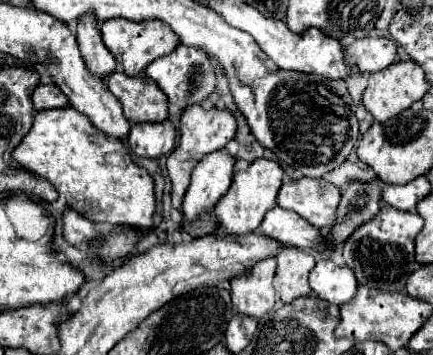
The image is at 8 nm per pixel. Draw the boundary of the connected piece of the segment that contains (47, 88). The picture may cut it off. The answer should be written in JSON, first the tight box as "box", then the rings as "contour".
{"box":[33,84,69,110],"contour":[[[39,84],[33,92],[33,106],[35,110],[45,110],[45,108],[63,108],[69,102],[65,100],[65,94],[57,84]]]}

